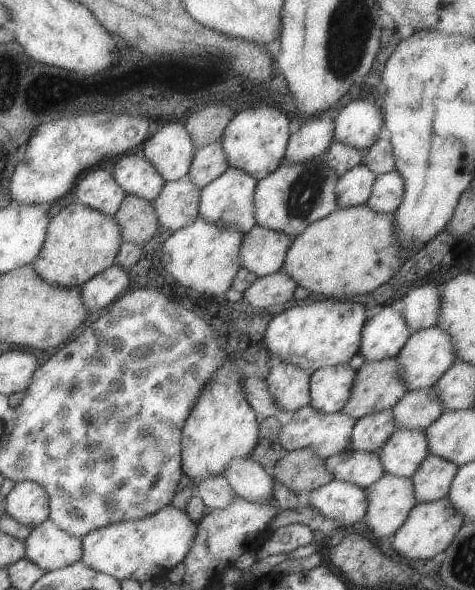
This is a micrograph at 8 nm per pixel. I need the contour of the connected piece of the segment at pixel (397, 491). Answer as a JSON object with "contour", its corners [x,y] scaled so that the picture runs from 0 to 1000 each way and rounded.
{"contour":[[[815,800],[771,829],[771,837],[775,863],[768,880],[775,897],[794,912],[832,907],[878,854],[869,810],[829,807]]]}

